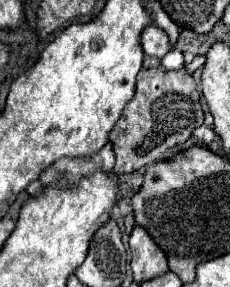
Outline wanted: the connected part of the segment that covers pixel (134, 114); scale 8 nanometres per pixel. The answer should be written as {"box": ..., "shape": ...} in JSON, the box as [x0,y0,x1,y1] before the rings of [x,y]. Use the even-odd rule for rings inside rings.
{"box":[109,66,203,174],"shape":[[[163,66],[149,70],[143,68],[137,76],[135,96],[127,102],[121,118],[109,132],[109,140],[117,158],[115,172],[129,174],[141,170],[153,162],[167,158],[173,148],[185,144],[191,138],[191,132],[203,124],[203,108],[199,100],[199,86],[185,70],[167,72]]]}

